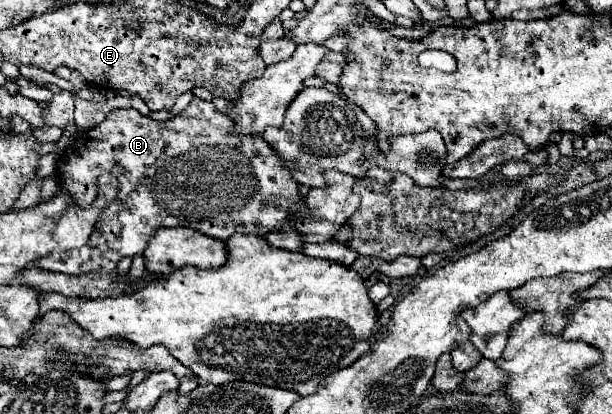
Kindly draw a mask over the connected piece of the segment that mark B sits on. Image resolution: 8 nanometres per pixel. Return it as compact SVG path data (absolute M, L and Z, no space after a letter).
M194 97L180 115L168 121L154 121L140 115L136 109L110 111L100 125L84 131L82 137L78 135L78 139L74 139L74 143L56 157L58 167L54 179L60 191L68 193L80 209L92 205L92 195L98 193L98 177L104 173L112 173L118 179L118 195L102 209L86 245L74 251L54 251L36 265L40 269L66 275L112 273L122 257L140 255L160 225L190 227L208 237L226 241L234 233L264 235L284 225L286 219L290 221L292 215L304 215L306 207L298 193L298 183L290 179L290 171L286 171L284 163L268 143L260 135L234 135L230 133L230 127L232 121L224 113L216 111L210 101L202 101L198 97Z

